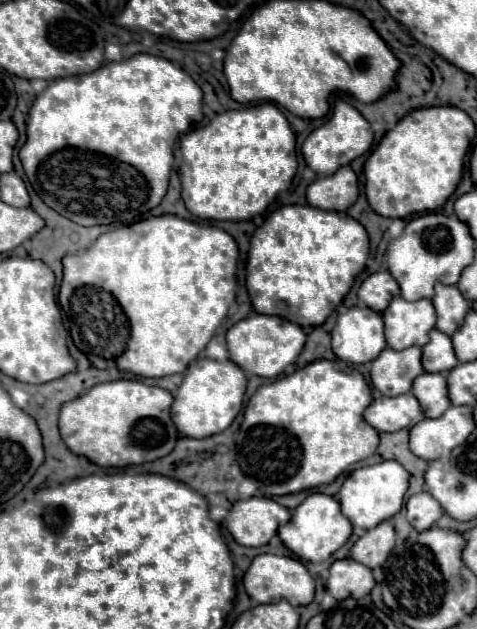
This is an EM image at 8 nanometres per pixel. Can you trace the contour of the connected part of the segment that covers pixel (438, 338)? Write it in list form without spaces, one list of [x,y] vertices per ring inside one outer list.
[[[439,329],[429,331],[429,343],[421,347],[423,351],[423,369],[429,373],[447,373],[459,361],[453,353],[451,337],[441,333]]]

